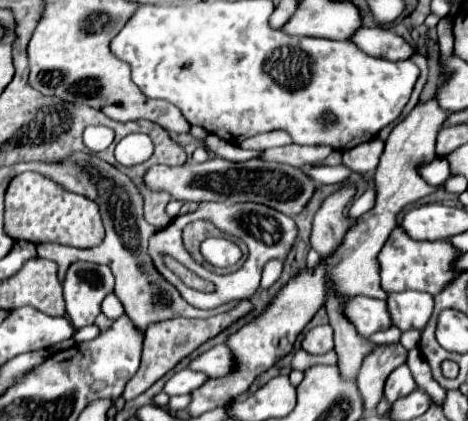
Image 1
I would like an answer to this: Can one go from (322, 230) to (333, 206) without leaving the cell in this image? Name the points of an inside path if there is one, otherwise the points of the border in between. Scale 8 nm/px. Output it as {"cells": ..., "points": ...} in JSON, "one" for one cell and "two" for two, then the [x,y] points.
{"cells":"one","points":[[324,217]]}

